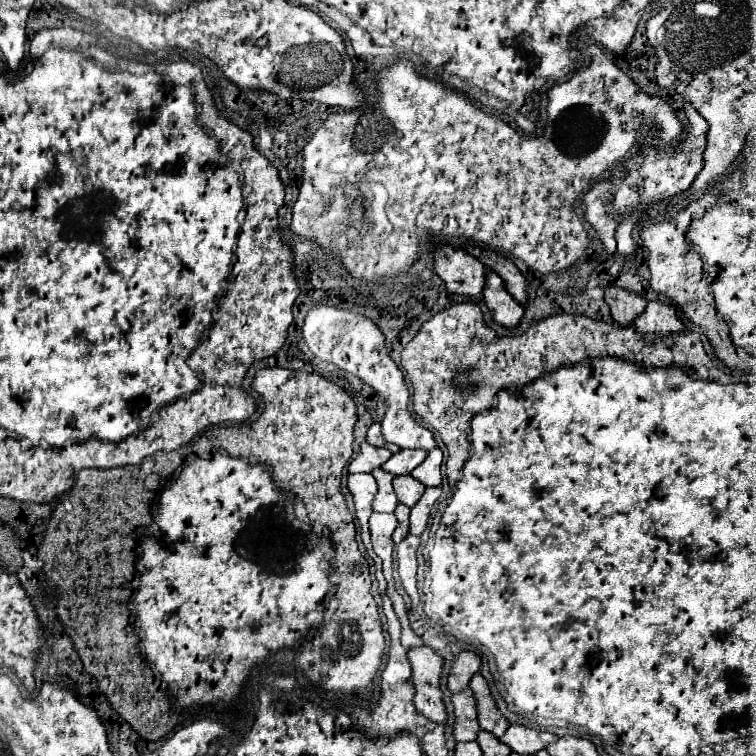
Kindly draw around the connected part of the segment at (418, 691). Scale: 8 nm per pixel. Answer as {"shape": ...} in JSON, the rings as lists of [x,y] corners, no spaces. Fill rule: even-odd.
{"shape":[[[428,646],[410,648],[406,656],[412,668],[412,676],[410,676],[414,684],[412,704],[416,712],[424,714],[432,722],[446,722],[442,692],[438,688],[438,680],[442,672],[442,658],[434,654]]]}

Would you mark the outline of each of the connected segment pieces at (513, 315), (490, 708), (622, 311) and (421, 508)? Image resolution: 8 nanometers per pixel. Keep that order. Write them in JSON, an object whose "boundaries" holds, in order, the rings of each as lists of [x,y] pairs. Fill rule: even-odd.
{"boundaries":[[[[488,270],[488,280],[484,286],[484,300],[492,314],[492,320],[504,328],[516,328],[524,316],[524,308],[506,292],[502,278]]],[[[476,674],[472,676],[468,688],[476,694],[476,712],[478,712],[478,720],[480,720],[480,728],[486,732],[492,732],[494,736],[502,736],[504,730],[508,728],[508,720],[496,710],[494,700],[490,698],[490,688],[486,684],[486,680]]],[[[606,288],[606,296],[604,300],[608,302],[610,306],[610,312],[612,312],[612,318],[616,324],[620,326],[632,326],[636,316],[640,316],[646,308],[646,300],[642,296],[636,296],[628,290],[622,290],[622,288]]],[[[426,488],[424,496],[416,502],[416,506],[410,512],[410,534],[420,536],[424,532],[430,516],[430,508],[438,500],[438,496],[440,496],[440,488]]]]}

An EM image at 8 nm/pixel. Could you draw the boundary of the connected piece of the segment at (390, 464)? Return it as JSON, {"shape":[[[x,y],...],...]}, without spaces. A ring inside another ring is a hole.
{"shape":[[[400,450],[382,468],[392,476],[402,476],[402,474],[410,474],[418,464],[424,462],[424,458],[426,458],[424,450]]]}

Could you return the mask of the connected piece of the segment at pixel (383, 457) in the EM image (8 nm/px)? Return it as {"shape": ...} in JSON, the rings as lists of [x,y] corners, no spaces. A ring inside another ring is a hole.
{"shape":[[[362,442],[358,456],[348,466],[348,472],[352,472],[352,474],[354,472],[372,472],[372,470],[380,468],[390,456],[392,456],[390,450],[376,448],[376,446],[370,446],[368,442]]]}

